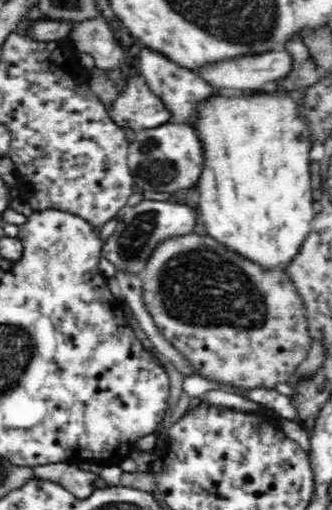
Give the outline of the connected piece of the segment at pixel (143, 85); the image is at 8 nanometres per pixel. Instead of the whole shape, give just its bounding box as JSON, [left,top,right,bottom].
[107,75,171,132]

